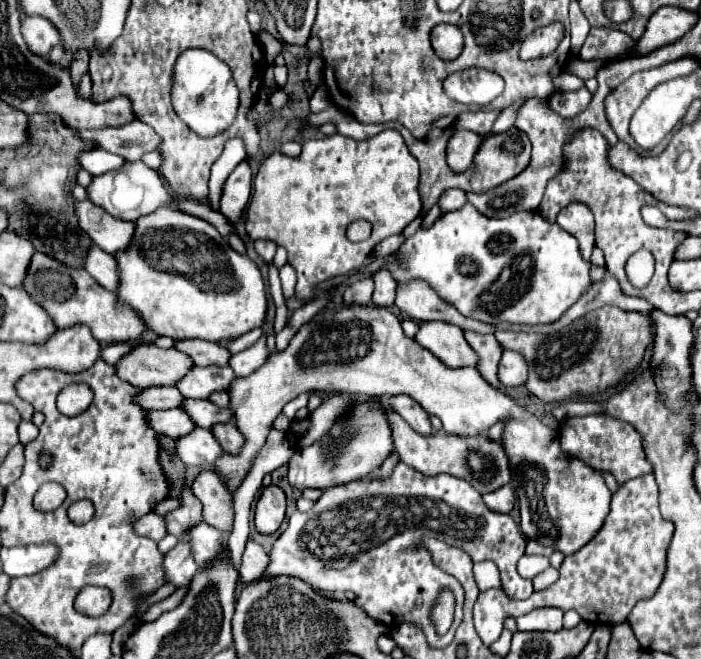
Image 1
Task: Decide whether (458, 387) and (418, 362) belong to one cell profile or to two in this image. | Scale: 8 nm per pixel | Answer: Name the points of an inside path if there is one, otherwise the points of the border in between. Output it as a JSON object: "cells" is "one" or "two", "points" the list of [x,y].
{"cells":"one","points":[[437,383]]}

